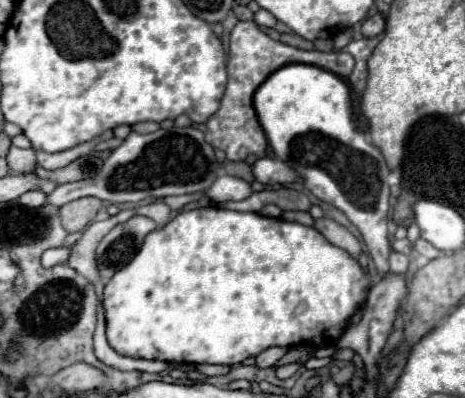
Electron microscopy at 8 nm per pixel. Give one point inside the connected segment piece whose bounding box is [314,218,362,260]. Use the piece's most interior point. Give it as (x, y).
(335, 234)

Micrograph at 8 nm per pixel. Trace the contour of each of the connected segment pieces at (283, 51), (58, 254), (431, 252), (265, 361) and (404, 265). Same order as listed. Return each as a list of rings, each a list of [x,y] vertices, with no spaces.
[[[254,20],[250,22],[238,22],[230,34],[230,52],[228,52],[228,86],[222,98],[222,104],[218,112],[206,122],[206,140],[214,148],[224,150],[226,158],[232,162],[242,162],[250,154],[264,158],[268,152],[268,140],[264,136],[264,130],[260,128],[260,122],[256,118],[254,106],[252,106],[252,96],[256,88],[278,68],[286,64],[312,64],[318,68],[324,68],[340,78],[348,78],[354,68],[354,58],[348,52],[306,52],[292,48],[288,44],[282,44],[278,40],[272,40],[268,34],[264,34]]]
[[[52,248],[52,250],[46,250],[42,254],[42,266],[44,268],[52,268],[56,264],[62,264],[68,260],[68,254],[70,254],[70,248]]]
[[[418,240],[416,242],[416,246],[414,246],[414,250],[416,250],[416,254],[420,254],[420,256],[426,256],[428,260],[434,260],[434,258],[438,258],[442,252],[440,250],[436,250],[432,244],[428,244],[426,240]]]
[[[272,346],[272,348],[264,350],[264,352],[260,352],[258,358],[256,358],[256,366],[260,366],[260,368],[270,368],[270,366],[274,366],[288,350],[290,350],[290,346],[284,346],[284,348]]]
[[[392,252],[390,254],[390,270],[392,270],[392,274],[406,274],[408,272],[408,256]]]

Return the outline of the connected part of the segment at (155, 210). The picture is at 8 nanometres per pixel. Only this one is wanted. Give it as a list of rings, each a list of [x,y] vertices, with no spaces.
[[[154,202],[154,204],[148,204],[148,206],[138,206],[138,208],[136,208],[136,214],[148,216],[148,218],[152,218],[158,226],[164,226],[164,224],[168,222],[170,208],[168,208],[164,202]]]

